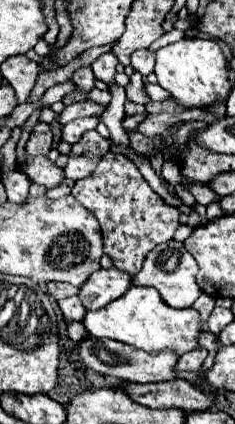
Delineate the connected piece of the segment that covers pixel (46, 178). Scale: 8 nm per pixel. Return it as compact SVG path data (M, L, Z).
M29 157L25 161L25 173L33 183L43 185L45 189L53 189L63 183L65 173L61 167L51 163L47 157Z

